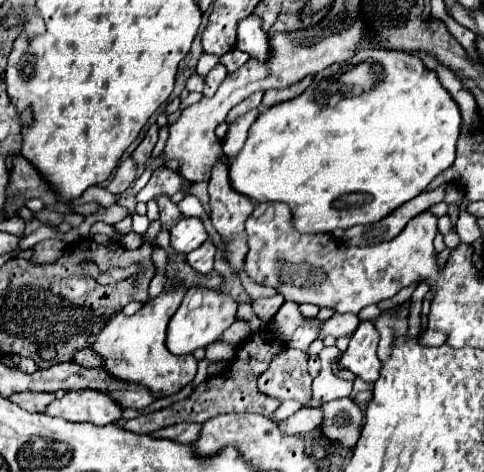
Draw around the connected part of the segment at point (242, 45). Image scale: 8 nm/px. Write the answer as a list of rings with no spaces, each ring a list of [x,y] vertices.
[[[251,14],[243,20],[239,20],[239,24],[237,24],[237,48],[247,52],[253,58],[267,60],[267,56],[271,54],[271,44],[269,44],[267,32],[263,30],[263,20],[259,20],[259,16]]]

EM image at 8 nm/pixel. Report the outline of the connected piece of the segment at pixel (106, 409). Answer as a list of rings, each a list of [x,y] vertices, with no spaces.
[[[91,388],[83,392],[67,392],[63,398],[51,402],[45,414],[59,416],[69,422],[91,422],[91,424],[109,424],[117,422],[123,416],[123,408],[111,400],[111,396],[103,396],[103,392],[91,392]]]

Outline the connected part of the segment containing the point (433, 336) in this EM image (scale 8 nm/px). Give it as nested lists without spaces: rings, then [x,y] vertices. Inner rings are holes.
[[[425,329],[419,338],[419,342],[424,346],[441,346],[446,343],[447,335],[439,331]]]

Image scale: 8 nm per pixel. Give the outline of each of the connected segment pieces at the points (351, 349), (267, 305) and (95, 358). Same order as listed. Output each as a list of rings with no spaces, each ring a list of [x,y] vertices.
[[[373,320],[361,322],[353,332],[347,350],[341,354],[339,364],[345,370],[351,370],[355,376],[363,378],[365,382],[375,382],[383,366],[381,360],[377,358],[377,344],[379,332],[373,326]]]
[[[275,294],[271,298],[257,298],[253,300],[253,312],[265,320],[265,322],[271,322],[271,318],[277,314],[277,310],[281,308],[281,304],[285,302],[285,298],[281,294]]]
[[[89,348],[79,350],[79,352],[75,354],[73,361],[81,364],[81,366],[85,366],[85,368],[95,368],[103,364],[102,357],[95,354]]]

